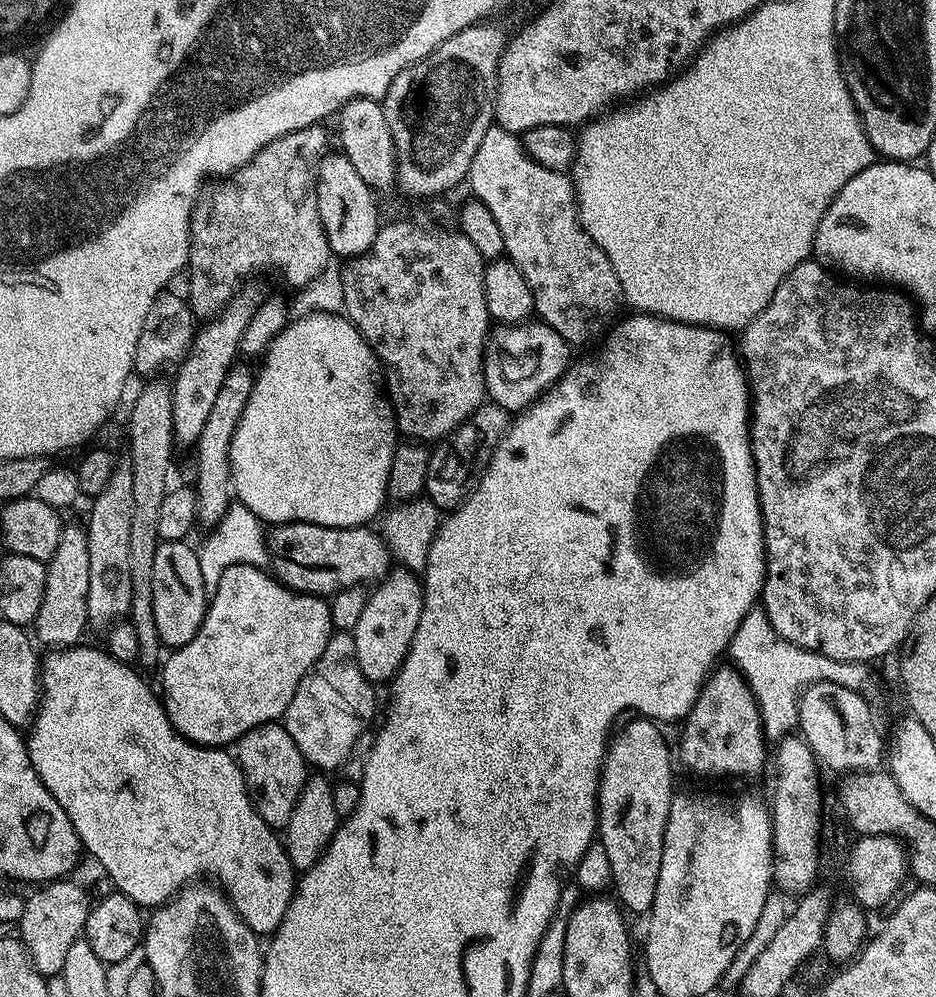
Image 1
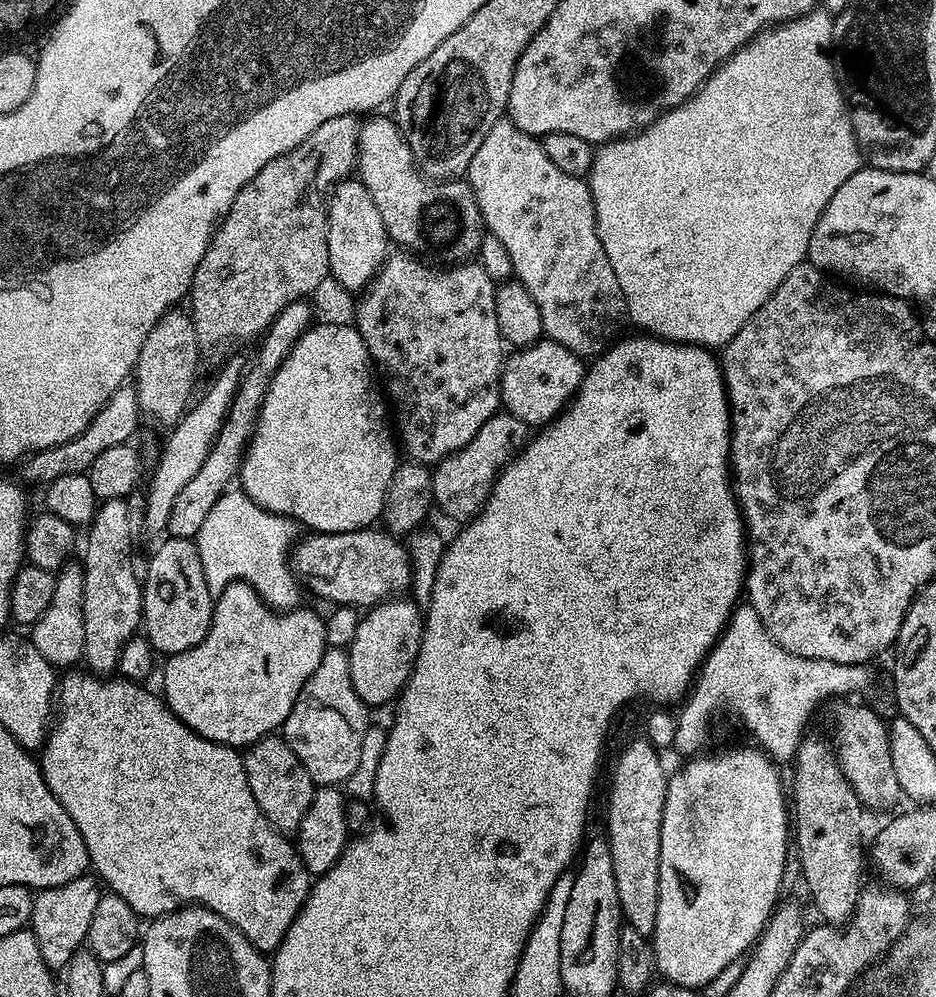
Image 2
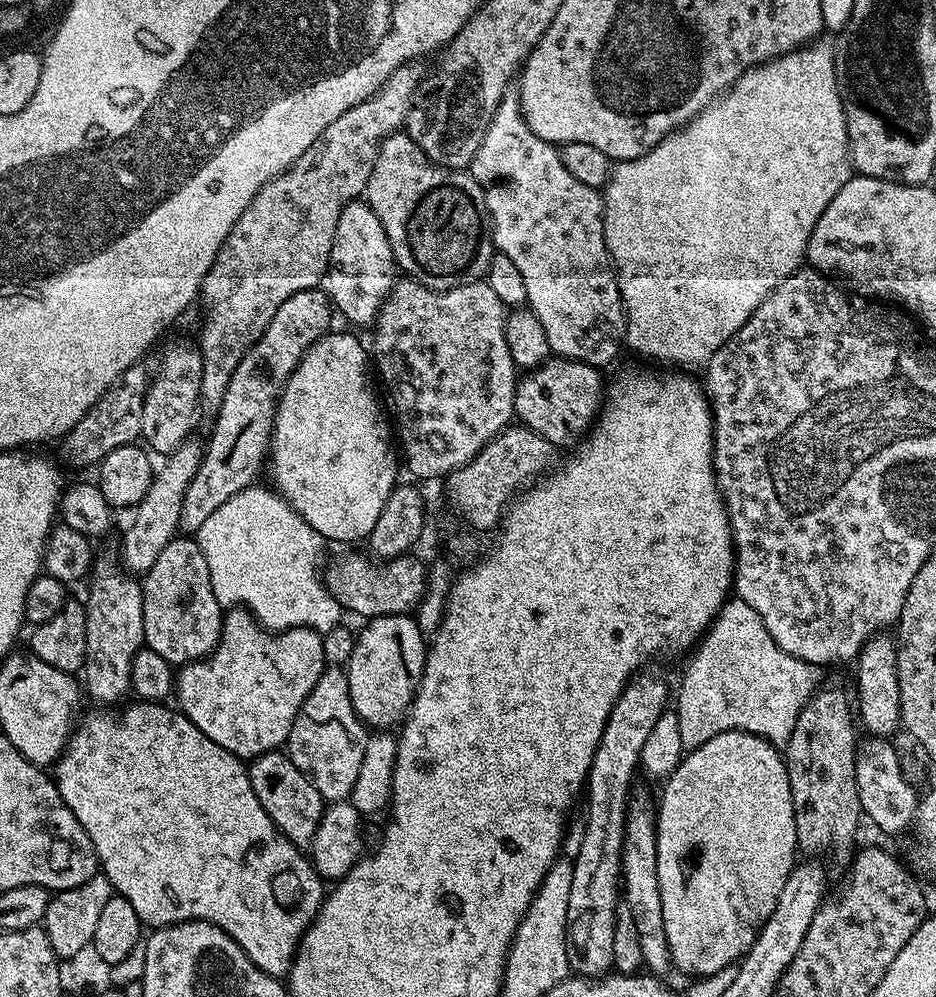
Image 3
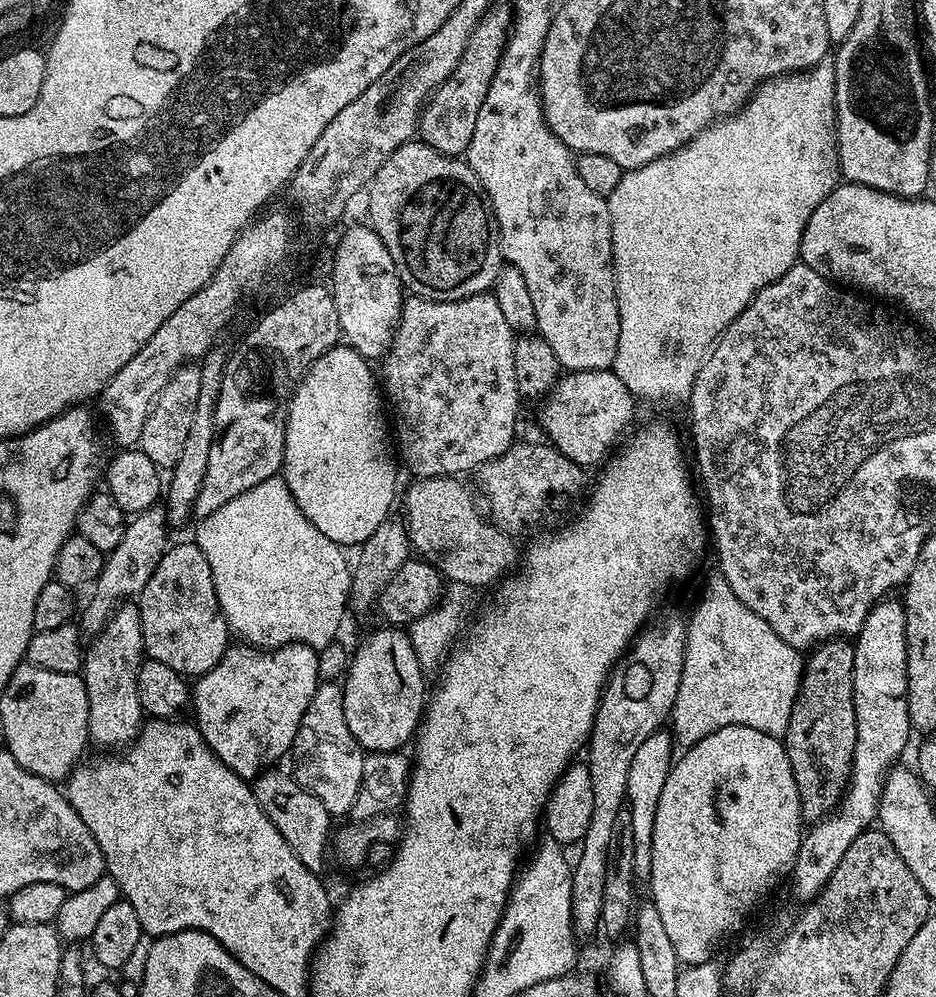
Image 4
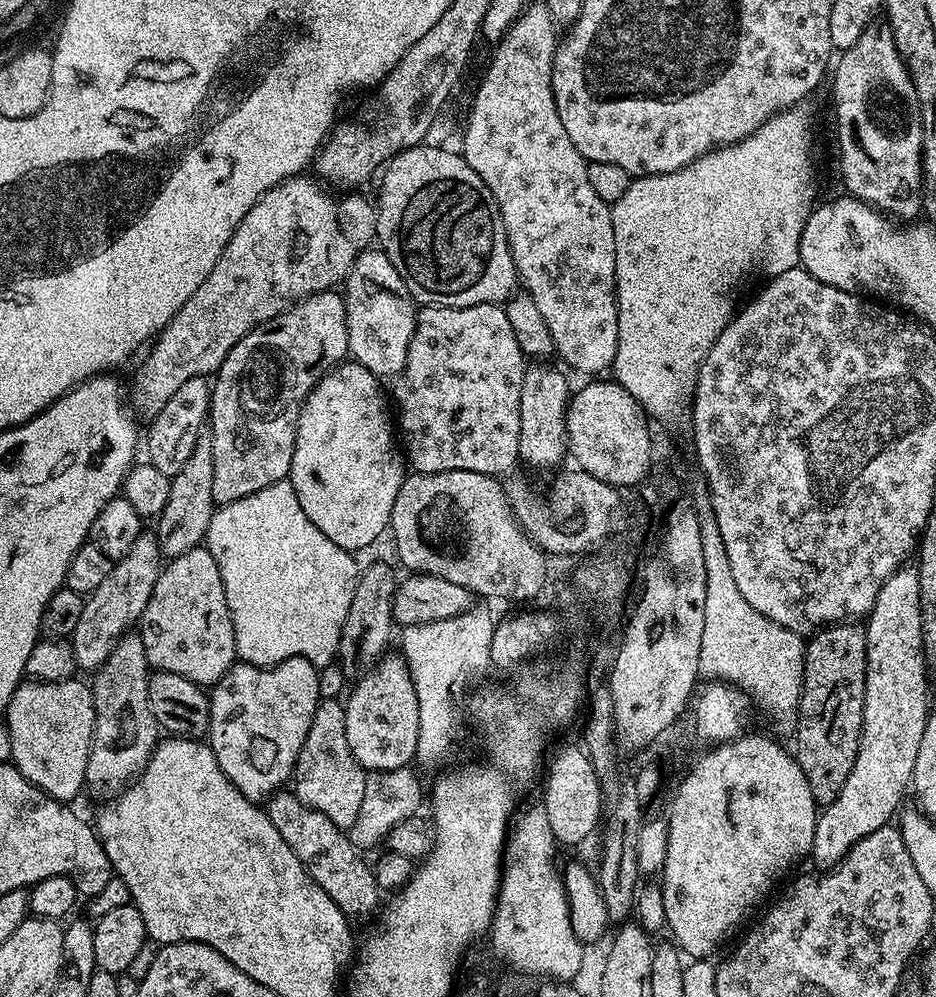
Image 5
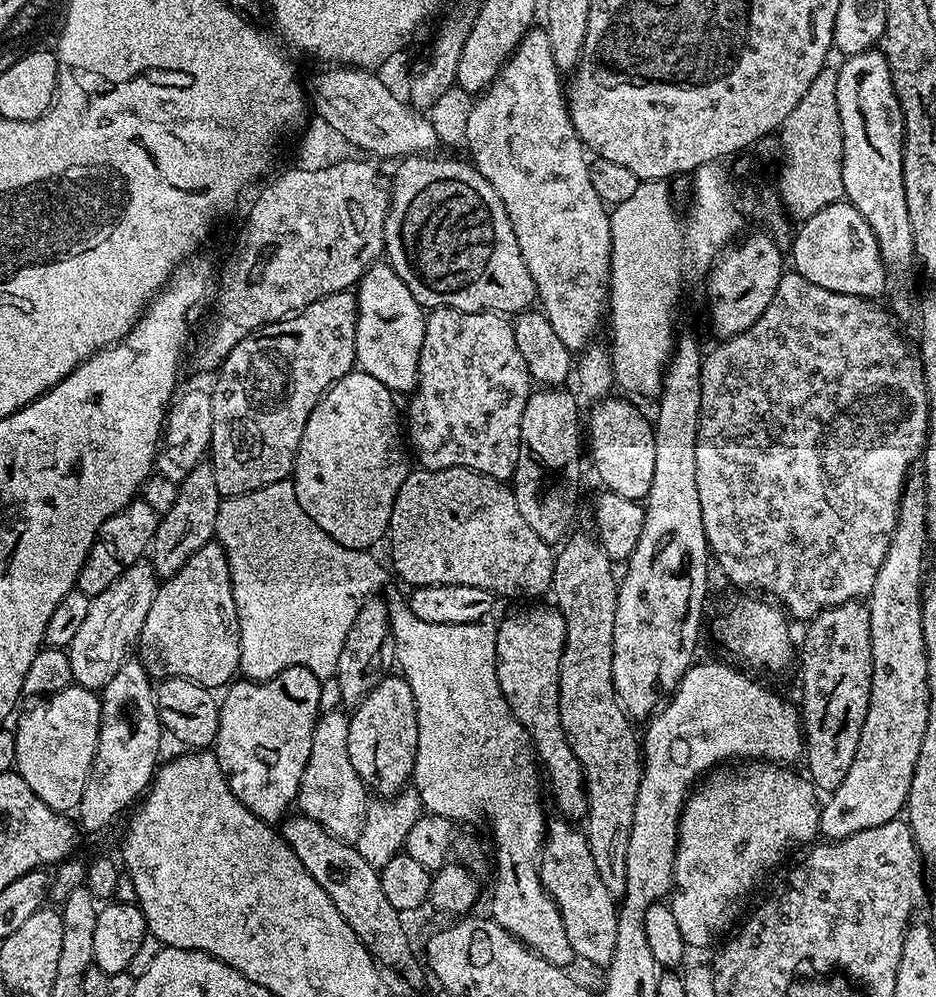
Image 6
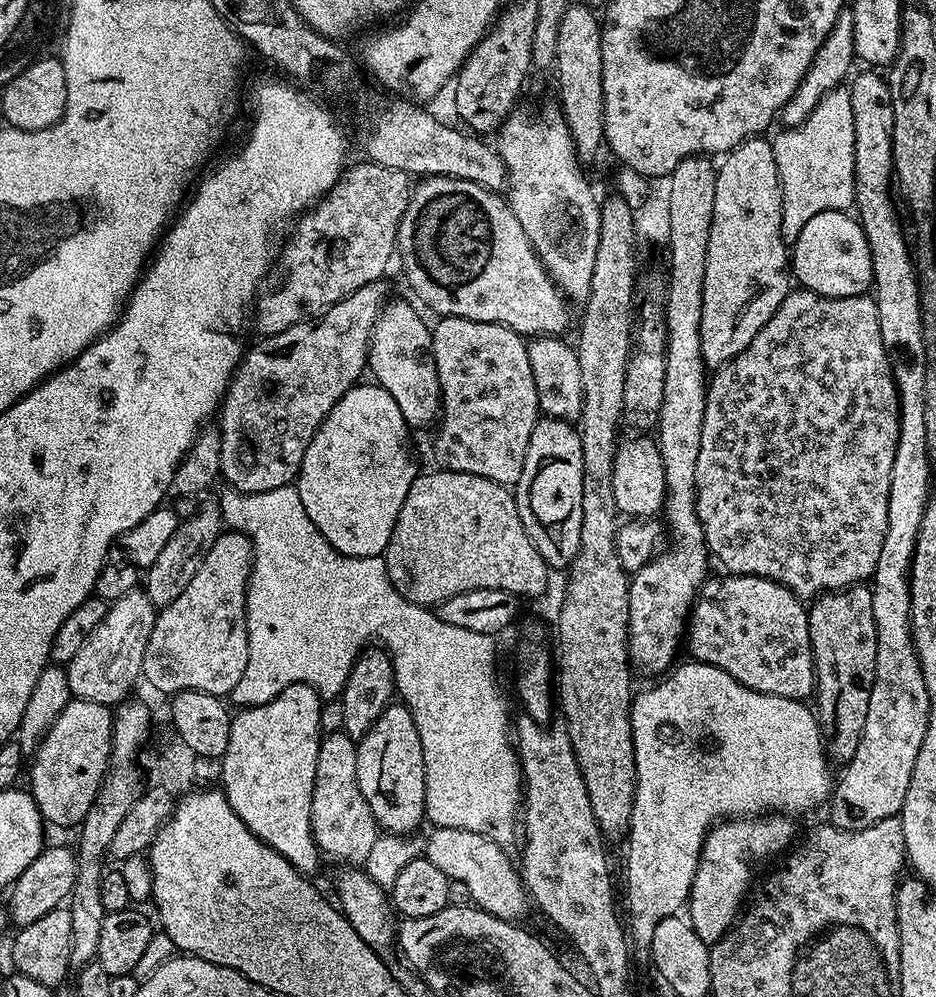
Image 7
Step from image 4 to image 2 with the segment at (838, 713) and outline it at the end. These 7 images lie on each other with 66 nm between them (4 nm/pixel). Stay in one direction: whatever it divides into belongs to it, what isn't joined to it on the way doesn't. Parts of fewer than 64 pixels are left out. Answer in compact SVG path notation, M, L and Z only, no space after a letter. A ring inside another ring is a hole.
M805 735L797 747L790 784L794 813L794 852L800 855L804 880L825 924L843 926L854 914L862 891L860 875L866 868L866 848L860 845L862 805L842 774L833 745L820 736Z

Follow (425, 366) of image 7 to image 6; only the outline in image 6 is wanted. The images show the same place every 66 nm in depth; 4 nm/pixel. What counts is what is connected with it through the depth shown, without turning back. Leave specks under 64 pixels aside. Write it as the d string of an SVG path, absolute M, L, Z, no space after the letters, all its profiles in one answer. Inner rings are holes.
M377 262L354 289L356 293L356 364L359 371L378 378L394 394L411 393L418 378L418 358L424 337L425 309L398 278L391 264Z

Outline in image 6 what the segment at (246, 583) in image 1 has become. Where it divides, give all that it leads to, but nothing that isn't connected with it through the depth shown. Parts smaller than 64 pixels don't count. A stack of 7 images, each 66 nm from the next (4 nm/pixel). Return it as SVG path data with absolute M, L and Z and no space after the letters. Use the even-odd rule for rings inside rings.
M290 668L275 680L253 682L241 679L239 683L233 683L223 693L224 700L222 696L219 701L220 729L216 735L214 755L238 802L242 802L242 806L250 809L259 820L277 822L287 814L291 804L293 807L297 803L300 795L300 779L310 758L316 721L321 718L319 694L322 680L308 668Z

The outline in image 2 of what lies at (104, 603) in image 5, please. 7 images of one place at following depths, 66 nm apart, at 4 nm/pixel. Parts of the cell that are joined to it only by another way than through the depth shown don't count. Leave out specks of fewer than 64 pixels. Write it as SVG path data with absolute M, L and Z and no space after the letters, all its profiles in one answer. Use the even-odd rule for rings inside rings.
M233 351L227 357L228 362L221 368L216 381L205 390L204 397L198 402L196 400L167 433L168 441L160 452L156 469L152 472L152 482L148 486L148 497L144 500L144 524L152 532L163 533L167 529L170 510L174 508L178 493L185 488L186 482L190 482L190 478L194 478L194 474L198 474L198 470L202 470L202 462L206 462L208 453L212 451L212 444L215 443L220 427L227 419L229 406L232 405L250 363L249 353L240 351Z

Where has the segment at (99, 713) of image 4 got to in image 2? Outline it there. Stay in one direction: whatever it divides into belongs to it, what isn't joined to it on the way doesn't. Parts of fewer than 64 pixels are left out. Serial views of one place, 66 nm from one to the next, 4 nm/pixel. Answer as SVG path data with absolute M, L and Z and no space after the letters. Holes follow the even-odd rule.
M124 498L103 501L86 528L88 545L82 559L82 627L86 633L83 663L92 674L117 671L123 646L141 631L145 615L142 580L136 577L136 568L132 565L132 512L128 503Z

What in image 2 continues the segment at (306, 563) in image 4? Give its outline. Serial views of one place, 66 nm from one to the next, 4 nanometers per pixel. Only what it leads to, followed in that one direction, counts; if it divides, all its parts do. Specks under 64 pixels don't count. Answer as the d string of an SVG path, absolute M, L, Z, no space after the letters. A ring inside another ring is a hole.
M229 490L225 492L223 496L220 496L218 498L218 502L214 502L214 506L210 510L210 514L206 514L206 522L202 522L202 530L198 530L198 534L195 538L196 549L202 558L202 574L206 574L206 586L210 590L210 594L213 598L220 596L222 594L222 590L226 590L226 586L239 582L242 584L249 584L250 587L268 603L269 608L275 608L277 610L291 610L297 607L297 605L301 603L300 592L302 593L302 588L290 567L290 549L293 547L294 541L297 539L296 531L298 531L297 525L293 523L289 517L280 516L276 512L271 512L262 506L258 506L243 490Z

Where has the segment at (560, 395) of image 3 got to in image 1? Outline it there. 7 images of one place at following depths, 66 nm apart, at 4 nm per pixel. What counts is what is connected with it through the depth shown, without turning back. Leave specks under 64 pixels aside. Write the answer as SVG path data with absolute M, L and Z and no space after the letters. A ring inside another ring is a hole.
M543 322L505 324L491 329L484 350L484 390L487 399L509 414L519 414L539 400L570 367L570 346Z

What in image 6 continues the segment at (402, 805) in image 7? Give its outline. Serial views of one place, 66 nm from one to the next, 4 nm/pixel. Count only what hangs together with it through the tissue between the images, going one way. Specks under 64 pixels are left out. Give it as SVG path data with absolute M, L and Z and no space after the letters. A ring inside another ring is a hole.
M389 674L351 713L349 719L350 764L361 782L377 797L395 797L403 792L412 779L417 746L418 718L414 694L408 683L399 675Z

